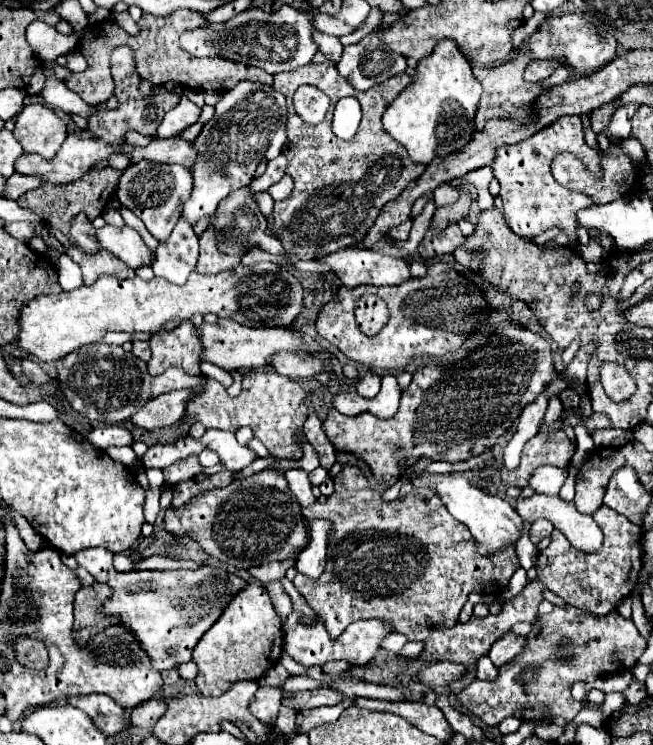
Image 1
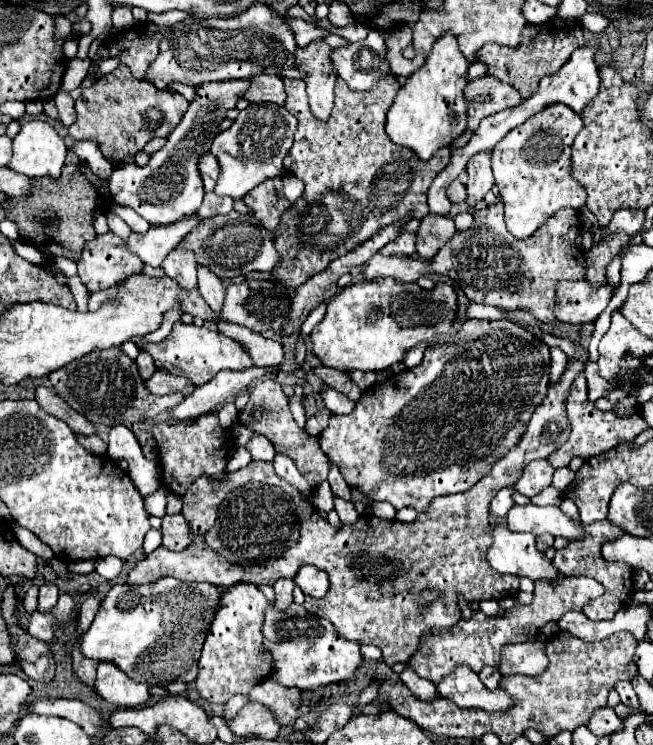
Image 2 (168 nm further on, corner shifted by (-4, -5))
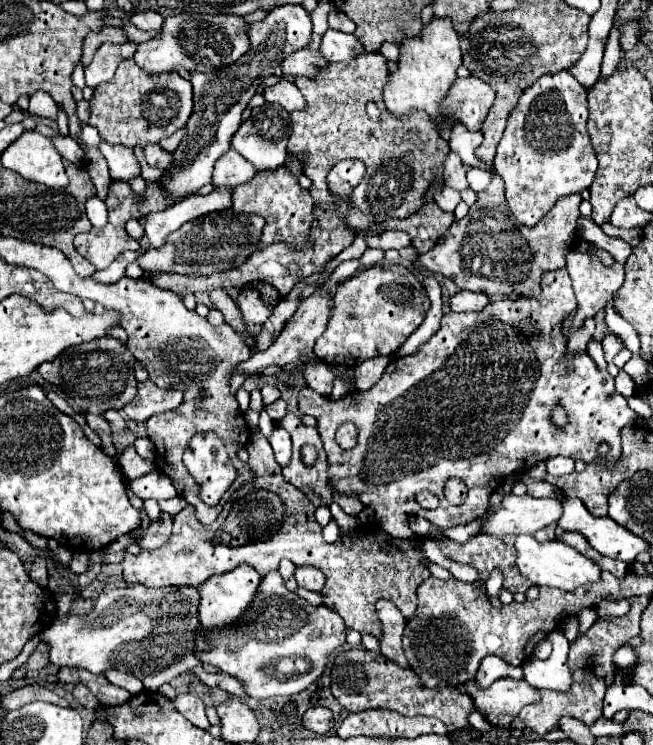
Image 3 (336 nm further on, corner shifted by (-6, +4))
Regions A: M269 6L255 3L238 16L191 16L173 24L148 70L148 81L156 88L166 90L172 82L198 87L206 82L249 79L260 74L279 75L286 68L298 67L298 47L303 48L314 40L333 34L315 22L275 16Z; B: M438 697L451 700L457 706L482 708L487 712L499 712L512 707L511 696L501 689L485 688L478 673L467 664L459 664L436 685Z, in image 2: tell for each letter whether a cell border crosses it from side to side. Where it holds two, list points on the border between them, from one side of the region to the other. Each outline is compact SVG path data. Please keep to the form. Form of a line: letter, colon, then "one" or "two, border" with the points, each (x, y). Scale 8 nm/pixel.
A: two, border (288, 18), (290, 27), (294, 31), (294, 40), (298, 46)
B: one

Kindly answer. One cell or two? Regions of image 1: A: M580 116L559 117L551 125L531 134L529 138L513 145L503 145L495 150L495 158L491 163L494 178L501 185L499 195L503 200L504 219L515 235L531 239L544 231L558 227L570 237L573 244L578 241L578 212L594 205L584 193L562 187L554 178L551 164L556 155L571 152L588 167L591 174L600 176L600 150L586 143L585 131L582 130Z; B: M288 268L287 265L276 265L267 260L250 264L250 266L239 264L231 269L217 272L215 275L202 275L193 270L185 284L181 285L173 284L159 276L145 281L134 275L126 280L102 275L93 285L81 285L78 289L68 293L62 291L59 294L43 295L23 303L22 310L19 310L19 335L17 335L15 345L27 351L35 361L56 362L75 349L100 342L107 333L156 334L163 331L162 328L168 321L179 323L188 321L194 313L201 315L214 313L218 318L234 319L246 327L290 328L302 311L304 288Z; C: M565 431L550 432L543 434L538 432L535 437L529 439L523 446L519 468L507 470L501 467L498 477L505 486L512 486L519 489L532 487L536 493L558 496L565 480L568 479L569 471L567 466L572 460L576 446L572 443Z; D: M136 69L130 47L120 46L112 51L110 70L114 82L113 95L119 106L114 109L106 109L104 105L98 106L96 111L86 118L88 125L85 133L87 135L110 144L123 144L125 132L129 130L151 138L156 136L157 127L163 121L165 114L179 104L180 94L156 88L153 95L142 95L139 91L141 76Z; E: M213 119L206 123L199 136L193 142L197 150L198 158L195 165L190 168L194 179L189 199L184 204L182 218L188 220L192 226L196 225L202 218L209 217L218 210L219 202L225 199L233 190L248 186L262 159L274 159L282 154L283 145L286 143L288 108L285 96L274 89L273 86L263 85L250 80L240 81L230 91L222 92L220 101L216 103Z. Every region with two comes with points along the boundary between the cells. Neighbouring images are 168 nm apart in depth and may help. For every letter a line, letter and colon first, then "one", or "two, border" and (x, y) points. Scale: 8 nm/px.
A: one
B: one
C: two, border (566, 468), (551, 464), (539, 466), (530, 476), (527, 483), (528, 486)
D: one
E: one

